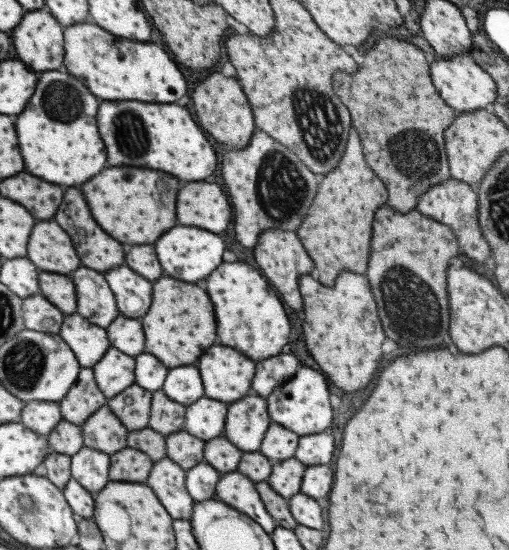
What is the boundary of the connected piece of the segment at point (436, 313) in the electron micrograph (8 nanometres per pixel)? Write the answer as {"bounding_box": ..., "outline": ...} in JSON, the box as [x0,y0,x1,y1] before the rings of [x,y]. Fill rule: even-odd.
{"bounding_box":[365,204,460,352],"outline":[[[383,204],[371,221],[369,252],[365,276],[384,335],[409,352],[447,344],[447,265],[449,258],[460,254],[451,229],[415,208],[401,214]]]}

